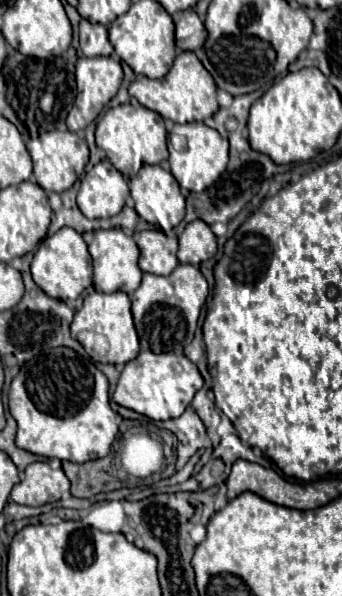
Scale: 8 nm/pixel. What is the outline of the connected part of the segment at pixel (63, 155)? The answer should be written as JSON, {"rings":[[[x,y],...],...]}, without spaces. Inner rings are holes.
{"rings":[[[67,129],[51,130],[41,133],[40,136],[32,136],[26,143],[26,147],[32,158],[34,178],[46,192],[60,194],[68,190],[84,172],[84,166],[88,162],[86,142],[78,134],[68,132]]]}

